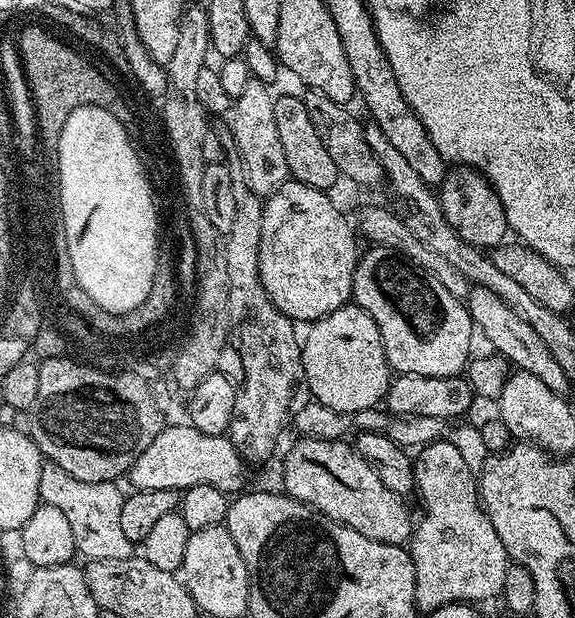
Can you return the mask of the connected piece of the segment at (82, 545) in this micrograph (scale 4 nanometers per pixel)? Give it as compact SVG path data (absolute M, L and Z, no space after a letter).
M45 462L41 469L38 496L43 504L59 508L67 516L81 556L86 556L90 561L119 561L132 557L136 547L121 530L121 508L126 497L118 487L110 481L85 483L84 480L69 475L62 467Z

